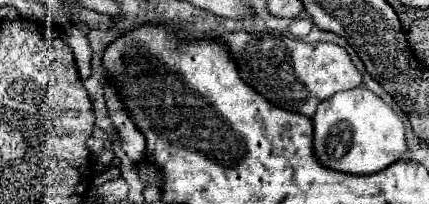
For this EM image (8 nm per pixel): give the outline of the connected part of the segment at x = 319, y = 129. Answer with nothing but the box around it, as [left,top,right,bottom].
[314,86,406,174]

